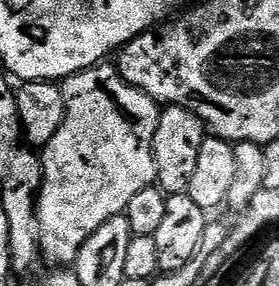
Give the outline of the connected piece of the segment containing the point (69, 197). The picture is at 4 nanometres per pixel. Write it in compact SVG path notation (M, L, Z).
M103 62L93 68L85 68L83 72L78 72L75 76L68 76L65 80L61 81L60 87L62 89L62 97L66 103L66 117L62 119L60 130L56 130L54 137L44 145L40 152L42 189L38 192L38 246L44 260L54 264L50 266L73 265L78 259L78 253L81 252L86 244L86 239L92 234L96 234L96 230L100 230L100 226L104 226L108 221L115 220L117 216L123 215L128 202L132 202L132 197L140 194L140 190L149 188L155 183L154 135L156 134L160 111L160 105L152 97L126 83L118 73L117 67L110 62Z

